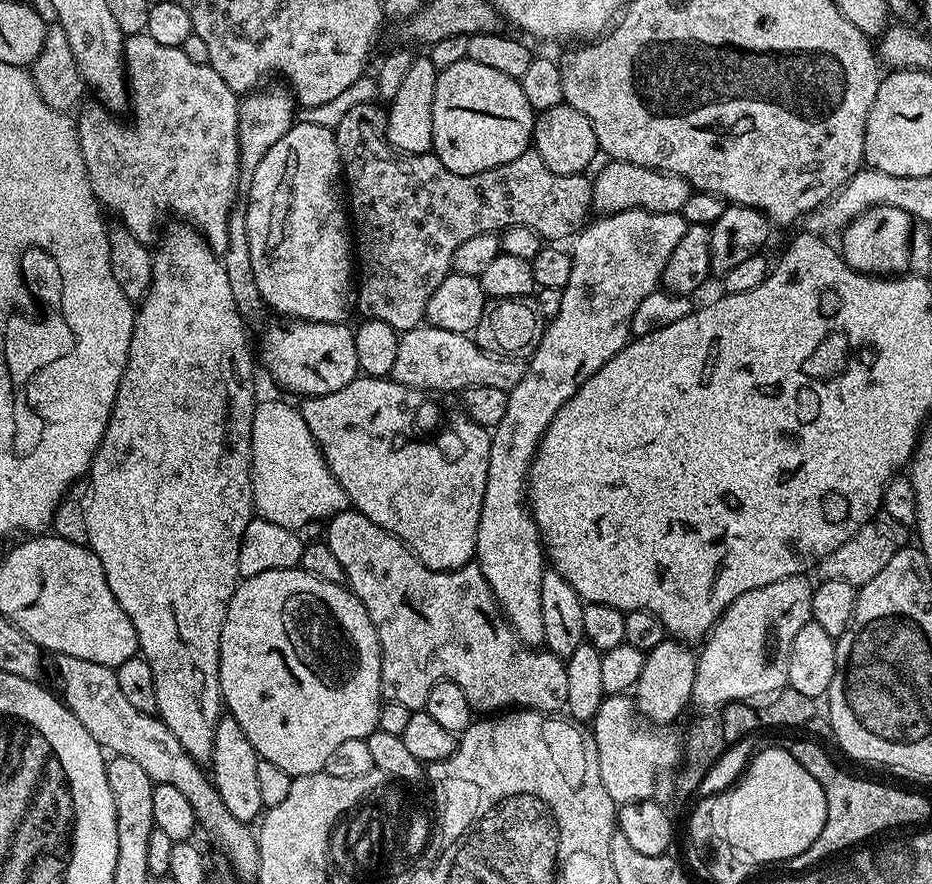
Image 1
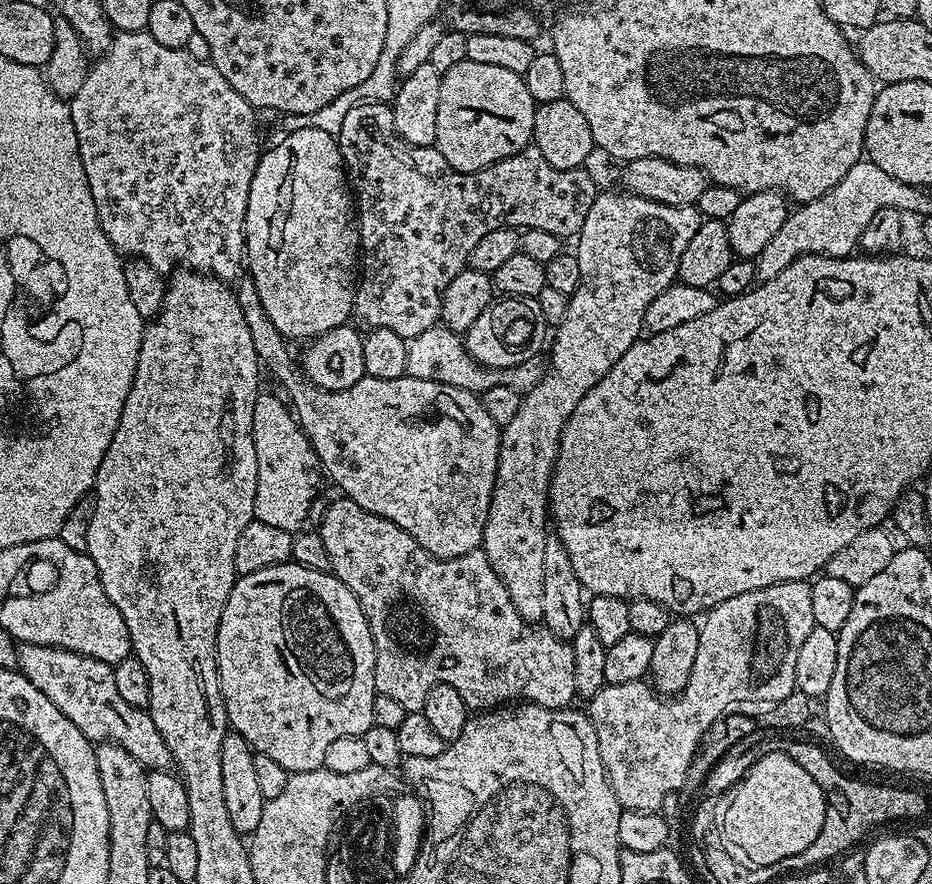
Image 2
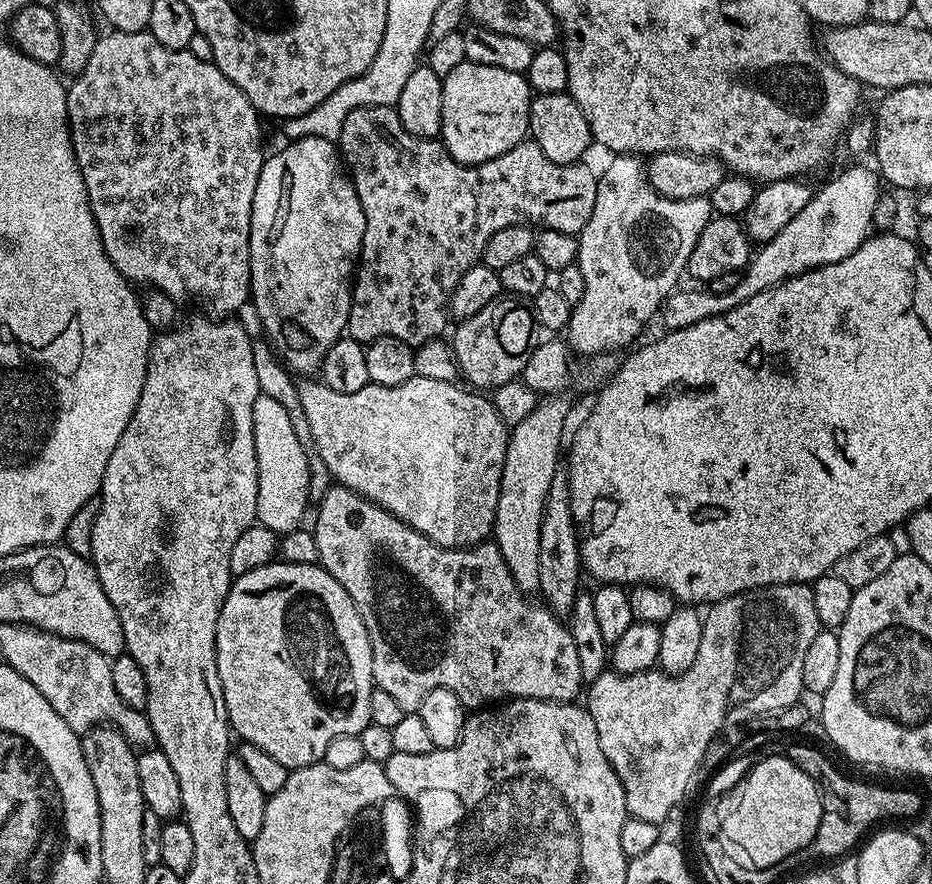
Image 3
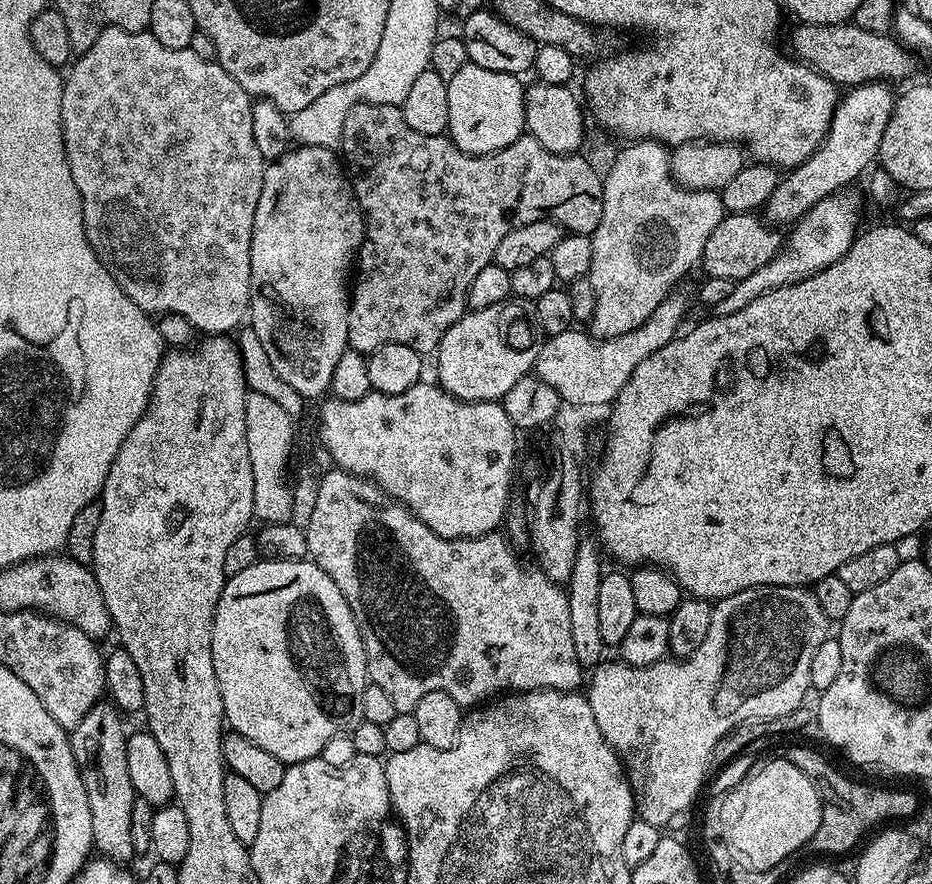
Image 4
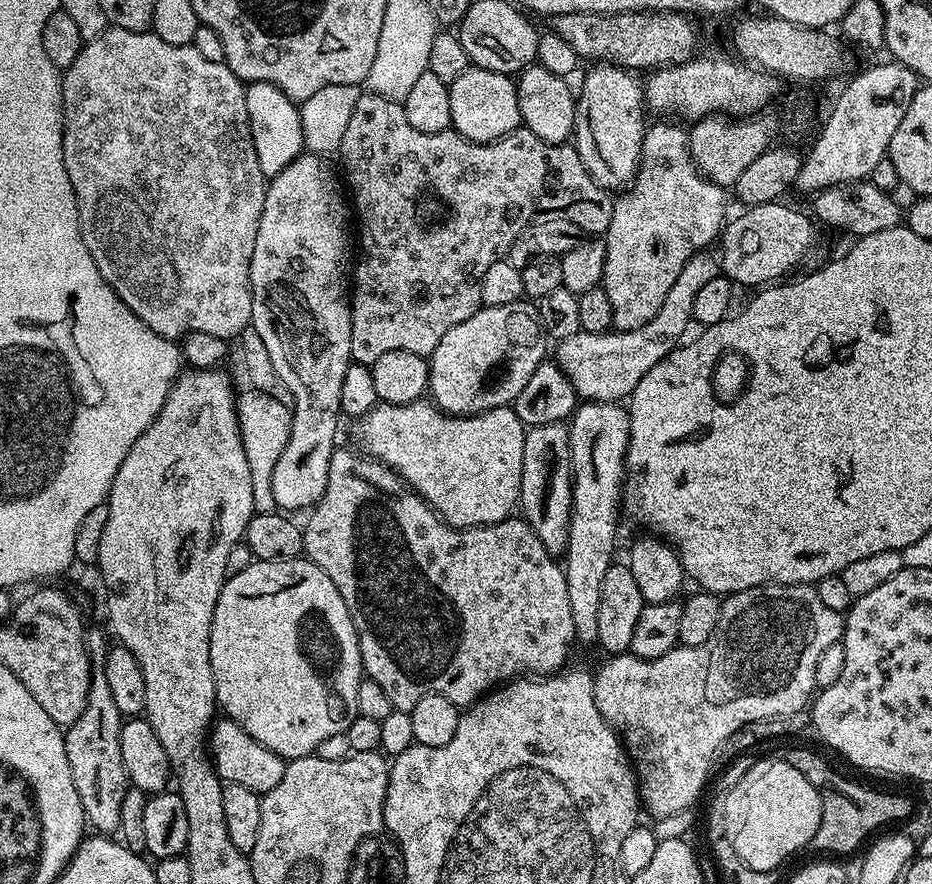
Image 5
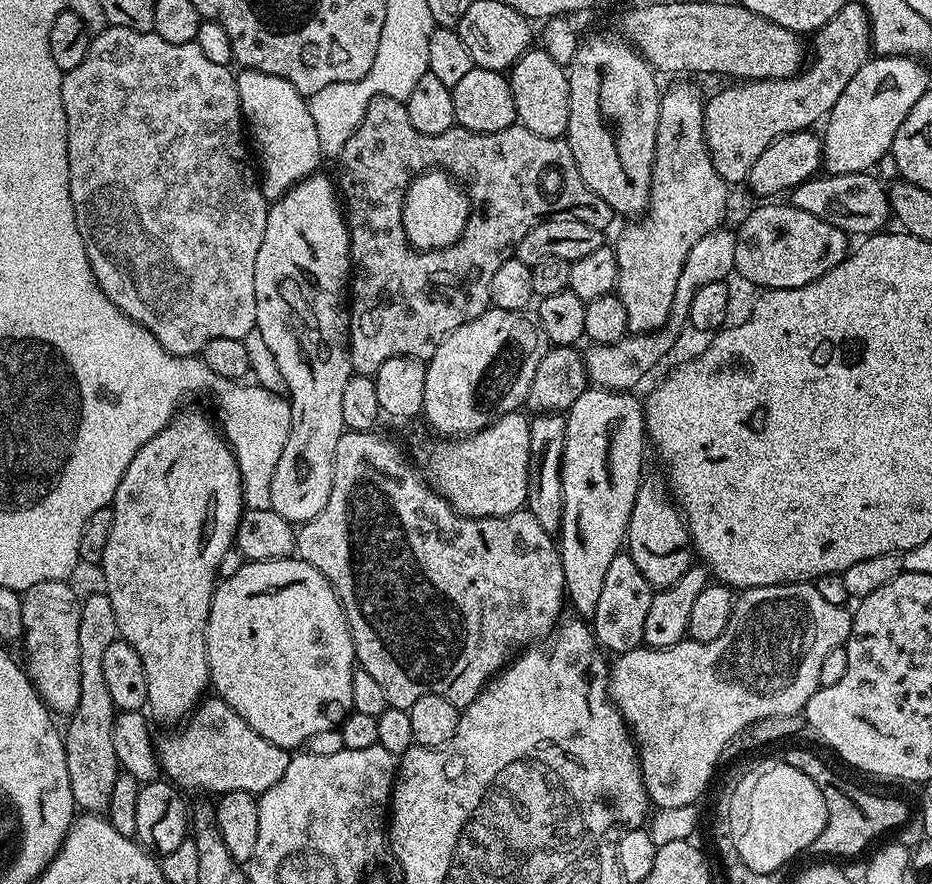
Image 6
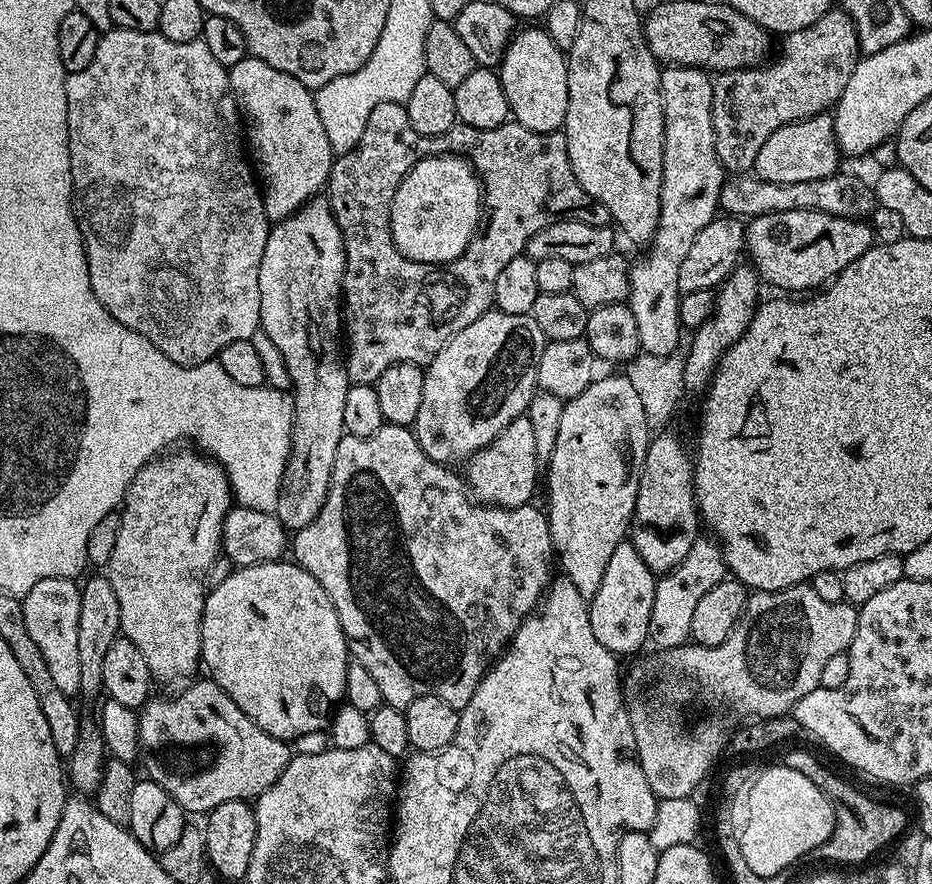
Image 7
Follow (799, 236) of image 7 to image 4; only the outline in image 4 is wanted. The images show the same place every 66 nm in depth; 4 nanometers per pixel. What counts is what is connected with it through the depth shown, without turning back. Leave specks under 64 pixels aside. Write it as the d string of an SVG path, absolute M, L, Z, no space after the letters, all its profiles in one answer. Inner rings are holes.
M733 212L726 214L718 226L706 238L704 252L700 255L700 264L705 273L714 278L726 278L739 282L750 278L756 270L762 270L770 258L777 256L782 247L782 236L779 236L773 225L765 222L759 215L750 212Z

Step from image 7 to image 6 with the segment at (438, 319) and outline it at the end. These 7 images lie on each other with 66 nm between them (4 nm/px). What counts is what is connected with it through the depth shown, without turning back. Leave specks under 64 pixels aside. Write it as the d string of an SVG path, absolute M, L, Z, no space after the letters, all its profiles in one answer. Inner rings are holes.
M375 96L370 106L366 106L358 130L354 130L350 142L342 146L338 163L338 195L352 247L348 357L357 376L375 377L382 362L399 356L431 360L441 342L458 330L458 326L488 311L492 303L490 281L498 266L515 257L518 242L522 242L538 222L571 214L583 217L598 229L608 230L614 221L611 206L582 182L582 174L578 174L574 162L573 145L558 136L542 138L542 134L534 134L534 130L526 130L518 122L497 132L471 132L469 128L453 126L442 134L422 134L422 130L410 126L405 101ZM433 170L447 172L464 189L468 195L468 221L460 237L450 246L421 252L408 243L402 226L402 206L412 179Z

